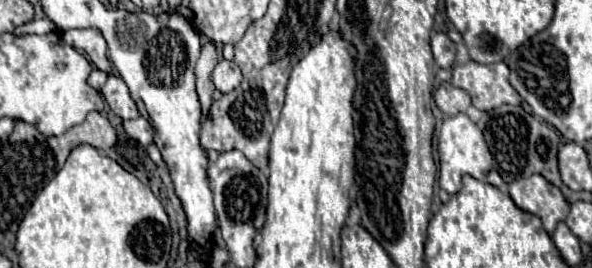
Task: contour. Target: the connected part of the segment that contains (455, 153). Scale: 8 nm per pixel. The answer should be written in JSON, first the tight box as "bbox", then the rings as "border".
{"bbox":[438,113,492,195],"border":[[[458,113],[454,117],[444,119],[442,129],[440,129],[440,137],[438,137],[438,155],[440,155],[440,179],[438,179],[438,183],[440,183],[440,189],[448,191],[450,195],[460,191],[462,175],[472,175],[480,181],[486,181],[486,175],[492,169],[492,155],[488,151],[484,135],[466,113]]]}

